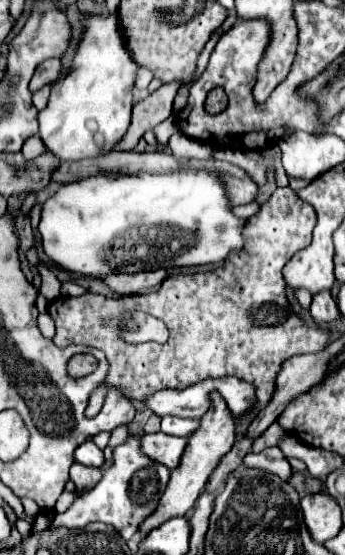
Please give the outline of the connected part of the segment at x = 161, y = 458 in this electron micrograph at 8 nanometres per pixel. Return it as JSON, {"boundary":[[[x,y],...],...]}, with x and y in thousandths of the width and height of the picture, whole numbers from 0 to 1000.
{"boundary":[[[443,780],[443,784],[414,784],[409,816],[420,816],[420,823],[443,823],[443,831],[467,838],[484,838],[490,845],[507,845],[519,838],[536,802],[542,802],[536,787]]]}

